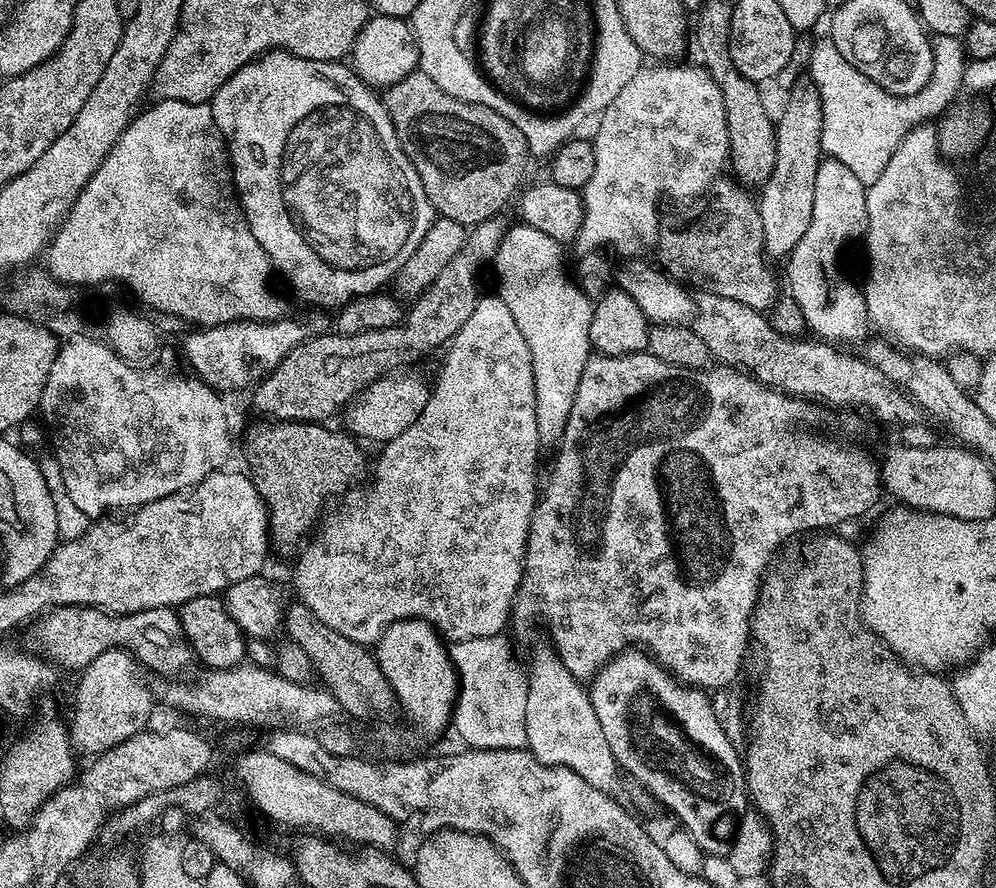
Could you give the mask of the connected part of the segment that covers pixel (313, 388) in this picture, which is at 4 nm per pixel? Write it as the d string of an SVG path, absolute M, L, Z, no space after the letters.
M494 215L486 222L475 225L468 232L468 241L462 246L458 254L454 254L452 261L447 264L446 270L438 274L434 284L431 284L420 297L411 305L412 308L403 313L400 323L383 328L382 330L370 330L362 334L353 336L342 336L331 334L332 336L316 336L299 344L273 372L268 373L263 380L255 385L256 408L261 412L261 417L272 420L302 420L305 422L324 422L327 416L332 416L341 411L349 402L356 399L369 384L375 380L389 374L399 373L407 364L416 364L427 352L432 352L435 348L443 349L466 326L466 318L474 314L476 301L480 299L481 289L476 289L476 279L480 276L480 271L484 268L484 263L495 261L498 246L502 246L504 233L508 231L509 221L500 220L499 215Z

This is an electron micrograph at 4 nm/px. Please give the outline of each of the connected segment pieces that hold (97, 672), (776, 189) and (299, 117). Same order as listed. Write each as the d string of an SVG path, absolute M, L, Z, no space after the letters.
M111 648L80 673L76 684L76 709L70 721L70 737L73 749L91 754L104 753L123 740L138 735L145 728L152 714L152 694L144 680L141 665L131 652Z
M803 78L791 88L780 116L778 114L775 166L770 178L761 185L762 194L758 196L764 251L771 259L787 257L810 225L814 209L816 174L824 154L821 144L822 129L823 110L819 92L812 80Z
M266 52L257 60L251 60L242 70L238 70L212 95L210 101L214 122L224 136L228 145L228 159L232 169L232 183L236 186L236 195L240 208L244 211L246 222L250 226L250 234L258 238L262 250L266 250L273 269L288 279L288 284L308 304L317 304L320 308L339 310L351 300L360 296L370 296L381 291L380 288L389 283L396 272L418 250L422 238L426 238L426 230L430 230L434 219L434 209L426 198L426 190L422 190L422 182L418 178L418 170L410 162L410 158L402 150L400 139L396 136L394 126L390 122L390 114L384 109L384 101L371 87L356 75L347 63L338 60L311 60L298 58L289 52Z

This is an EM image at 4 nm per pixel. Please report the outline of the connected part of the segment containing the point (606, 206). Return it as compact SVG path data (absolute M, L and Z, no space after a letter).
M660 62L657 63L657 68L641 67L640 72L634 74L634 78L630 78L630 83L618 94L618 98L614 98L614 102L610 102L610 106L606 106L606 110L600 113L598 117L600 125L596 128L596 136L594 135L594 174L590 177L590 182L586 182L586 186L582 189L584 217L582 218L580 233L577 234L574 241L574 247L578 250L577 253L583 254L613 248L618 255L624 256L623 258L643 257L647 248L655 249L657 247L662 235L662 227L660 228L660 199L663 196L673 196L676 200L688 200L691 196L702 195L704 191L707 193L717 179L715 176L723 168L725 171L730 160L730 153L728 151L726 106L722 102L722 90L718 90L718 82L714 82L714 78L704 67L683 68L682 65L676 63L680 62Z

